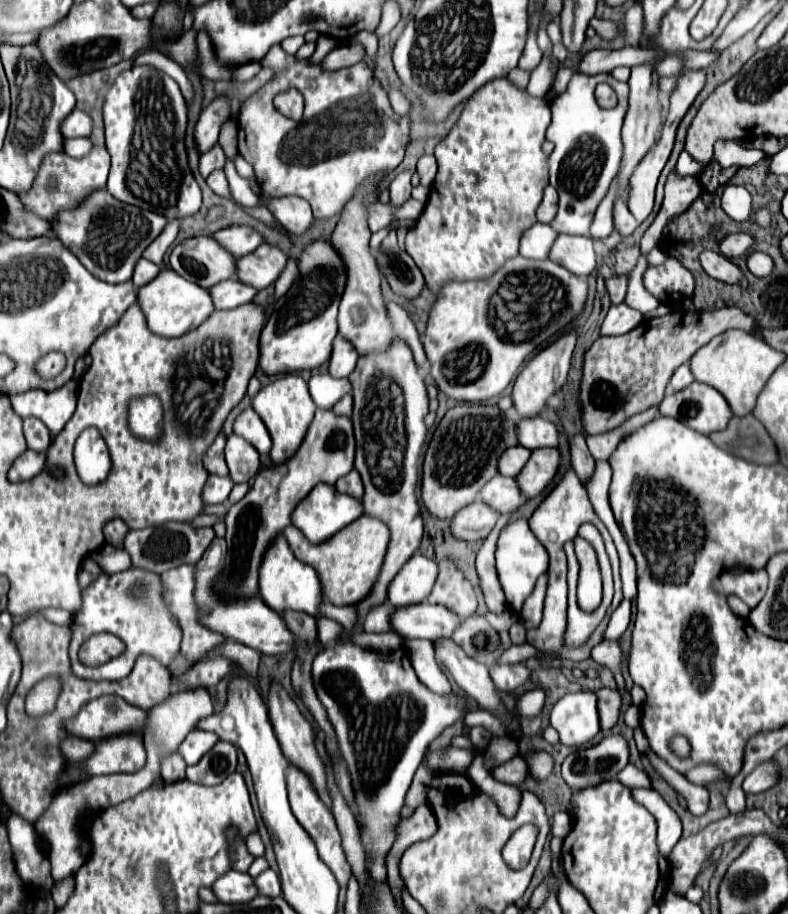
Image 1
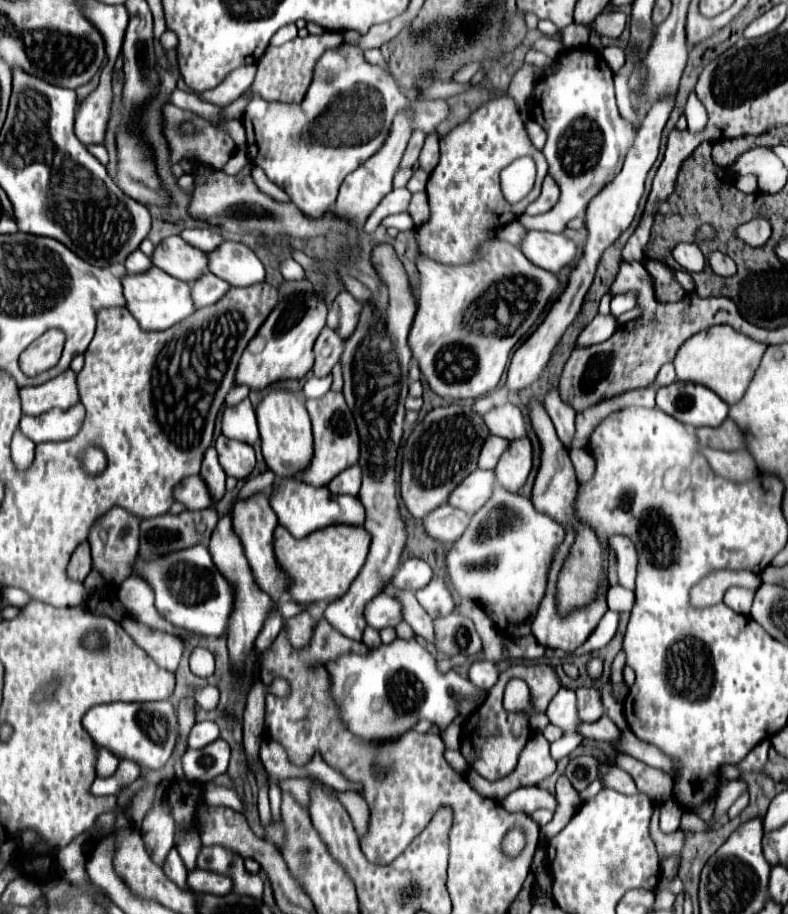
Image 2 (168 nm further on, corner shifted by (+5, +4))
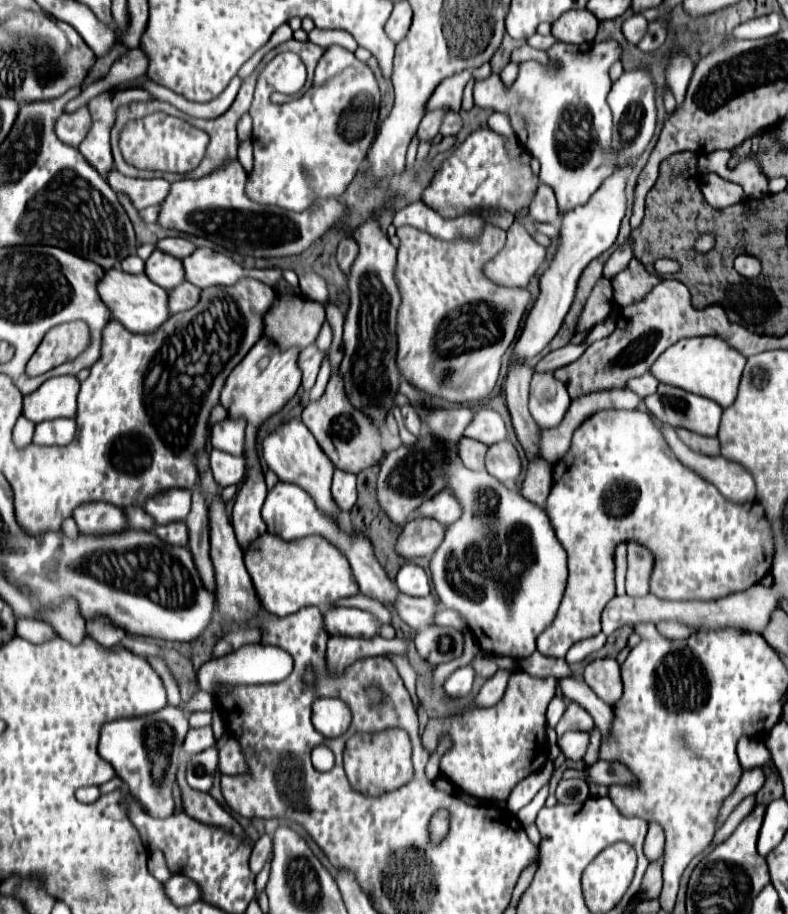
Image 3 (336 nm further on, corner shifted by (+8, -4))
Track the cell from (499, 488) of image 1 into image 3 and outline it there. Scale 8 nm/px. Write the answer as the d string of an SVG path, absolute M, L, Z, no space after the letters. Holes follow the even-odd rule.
M441 491L433 499L429 499L429 503L423 503L417 509L417 515L437 519L441 525L451 525L453 521L459 519L461 505L449 491Z

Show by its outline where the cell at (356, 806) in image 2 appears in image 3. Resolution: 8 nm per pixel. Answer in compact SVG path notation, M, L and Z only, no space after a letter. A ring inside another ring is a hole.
M223 735L217 741L219 749L219 771L225 775L239 775L247 771L239 743L231 735Z

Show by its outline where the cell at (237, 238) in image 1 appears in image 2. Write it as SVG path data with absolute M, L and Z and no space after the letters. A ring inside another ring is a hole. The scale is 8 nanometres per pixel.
M186 229L180 233L180 237L206 253L212 253L216 247L220 247L220 243L224 243L224 237L214 229Z

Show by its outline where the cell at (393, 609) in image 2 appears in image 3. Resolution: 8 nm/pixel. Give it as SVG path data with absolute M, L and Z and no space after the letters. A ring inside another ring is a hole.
M331 607L323 613L323 623L325 623L327 635L353 635L353 637L371 639L377 633L375 615L363 609Z

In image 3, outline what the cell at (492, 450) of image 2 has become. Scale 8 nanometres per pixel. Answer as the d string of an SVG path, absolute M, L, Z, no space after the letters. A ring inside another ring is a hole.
M461 437L459 445L457 445L457 453L459 453L459 457L461 457L461 461L463 461L463 465L465 465L467 469L473 469L473 471L485 469L487 445L477 443L475 439Z

